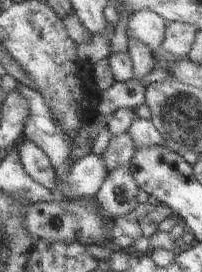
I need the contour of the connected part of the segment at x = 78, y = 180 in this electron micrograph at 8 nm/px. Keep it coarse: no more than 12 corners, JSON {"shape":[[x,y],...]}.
{"shape":[[90,152],[59,178],[66,198],[92,199],[109,172],[103,156]]}

